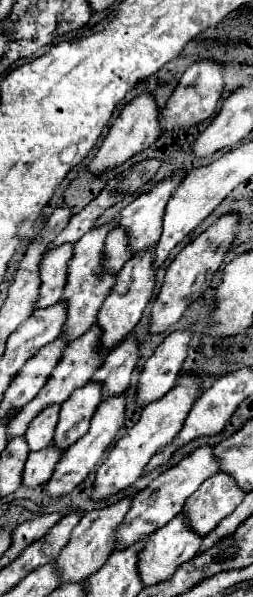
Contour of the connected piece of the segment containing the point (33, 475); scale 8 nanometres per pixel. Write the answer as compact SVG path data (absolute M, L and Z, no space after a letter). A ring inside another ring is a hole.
M55 444L45 446L43 450L31 452L25 464L25 472L23 472L23 484L25 486L37 486L37 484L45 484L51 476L53 470L57 466L57 462L61 460L65 450L61 450Z

